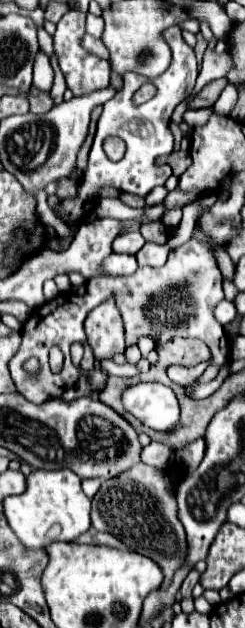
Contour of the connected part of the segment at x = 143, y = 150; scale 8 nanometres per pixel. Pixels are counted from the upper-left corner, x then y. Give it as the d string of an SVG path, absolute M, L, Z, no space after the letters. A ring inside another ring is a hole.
M168 27L168 31L164 31L164 33L166 33L166 41L172 49L172 63L162 73L162 77L152 79L158 93L144 105L138 105L138 107L132 105L132 95L144 83L148 83L148 79L140 77L140 75L134 75L134 73L124 75L124 87L116 93L116 97L112 97L110 101L104 103L104 111L98 119L98 131L96 131L96 137L94 137L94 143L92 143L92 149L90 149L88 167L86 167L86 171L82 175L82 181L78 185L78 193L74 197L68 197L68 199L58 203L56 215L64 223L84 221L96 205L96 203L86 203L86 199L96 199L100 195L100 187L110 187L112 185L118 191L146 197L154 187L164 185L166 179L172 175L170 165L156 167L154 159L160 157L160 155L170 155L172 153L174 139L172 139L172 133L168 129L170 115L172 115L172 111L178 103L182 103L184 99L188 99L192 95L192 89L196 85L196 77L198 77L198 67L196 67L194 49L182 39L180 27ZM110 135L116 135L126 143L126 155L118 163L108 161L108 157L102 149L104 139L110 137Z

